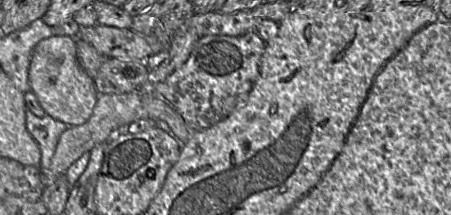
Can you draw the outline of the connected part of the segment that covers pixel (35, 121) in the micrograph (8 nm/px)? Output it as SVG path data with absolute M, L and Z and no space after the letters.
M27 109L26 128L39 145L41 151L41 171L47 170L50 167L60 136L69 127L72 126L58 121L48 114L40 117Z

